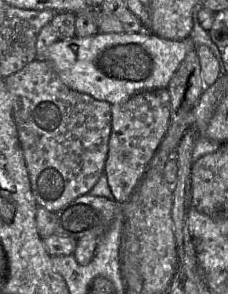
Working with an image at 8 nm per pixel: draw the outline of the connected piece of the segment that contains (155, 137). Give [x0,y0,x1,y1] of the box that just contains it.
[104,88,171,205]

